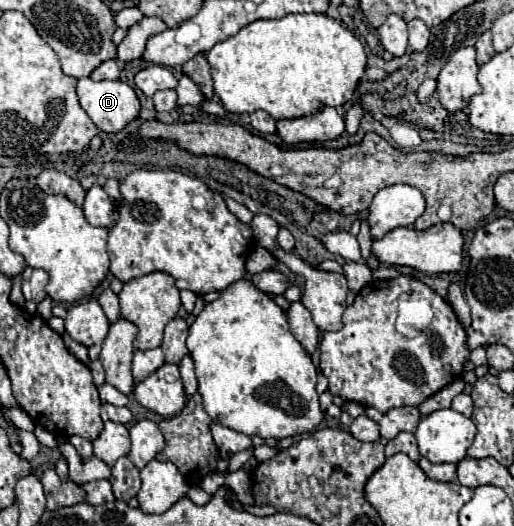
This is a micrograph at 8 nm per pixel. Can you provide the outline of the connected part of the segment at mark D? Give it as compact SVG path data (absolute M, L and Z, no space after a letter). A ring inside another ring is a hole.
M80 78L76 94L80 98L80 106L104 132L118 132L138 118L140 102L136 92L120 80L94 82L90 78Z

